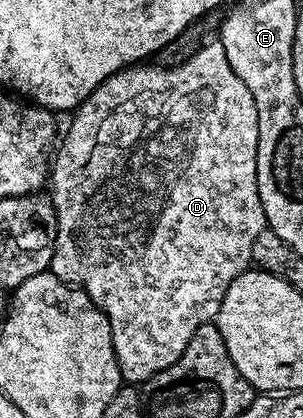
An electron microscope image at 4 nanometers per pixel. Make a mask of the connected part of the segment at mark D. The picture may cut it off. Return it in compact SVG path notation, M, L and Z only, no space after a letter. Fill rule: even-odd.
M214 40L205 46L199 45L193 53L186 55L181 60L175 61L175 66L146 66L150 64L138 64L133 68L119 70L117 74L113 74L108 79L109 85L118 86L119 94L115 96L114 103L110 106L110 111L105 114L102 111L102 93L101 89L93 90L90 95L82 101L82 105L73 111L74 119L70 122L70 127L66 130L66 135L61 135L60 145L57 147L56 153L52 158L52 169L48 174L48 182L54 191L52 197L54 207L56 208L56 220L58 221L58 232L54 235L54 255L50 261L49 273L54 274L62 282L69 282L72 286L77 286L85 294L91 298L98 307L106 313L106 319L110 325L112 332L112 344L116 352L116 360L118 367L122 373L123 379L130 384L141 384L147 382L153 374L158 374L164 368L168 368L172 364L176 364L176 360L184 352L184 348L188 344L188 340L192 336L192 332L196 332L196 328L200 328L206 322L214 322L218 316L218 309L224 300L224 296L228 292L228 288L232 284L232 280L236 280L244 271L251 269L252 263L252 243L255 242L256 236L260 236L260 232L267 229L266 217L264 216L264 204L260 204L260 192L256 184L256 152L258 151L258 117L256 116L256 104L252 100L252 92L248 92L248 87L244 84L244 80L240 80L240 76L236 76L236 72L232 72L232 64L228 64L228 56L224 56L224 48L221 41Z

